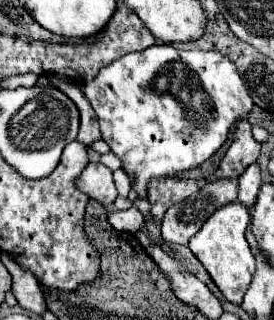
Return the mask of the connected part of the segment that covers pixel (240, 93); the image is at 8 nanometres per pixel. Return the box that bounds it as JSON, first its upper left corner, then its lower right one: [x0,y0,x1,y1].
[82,45,254,199]

